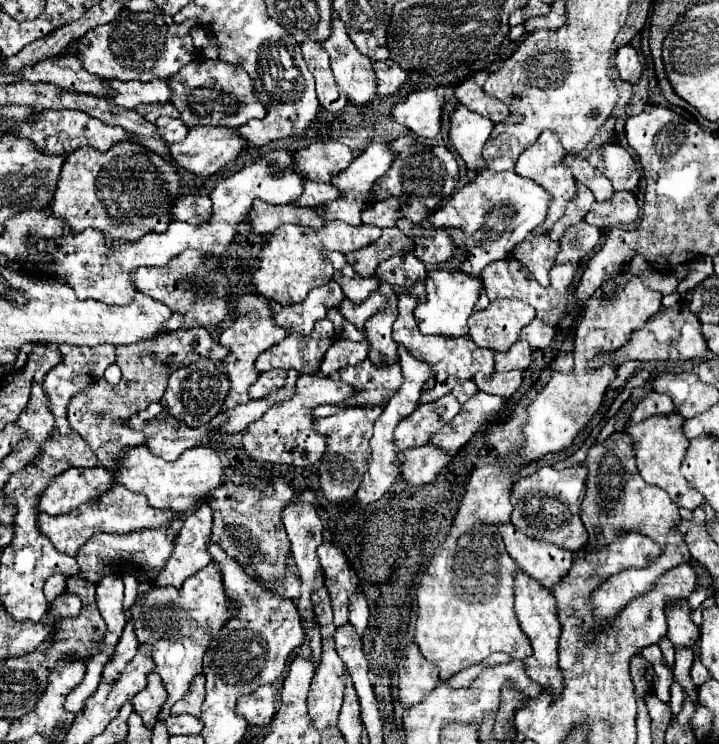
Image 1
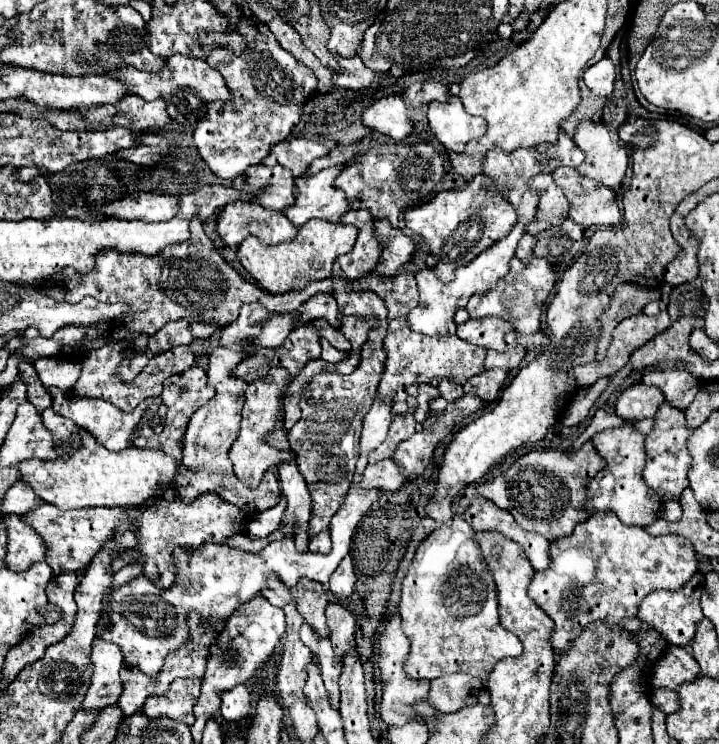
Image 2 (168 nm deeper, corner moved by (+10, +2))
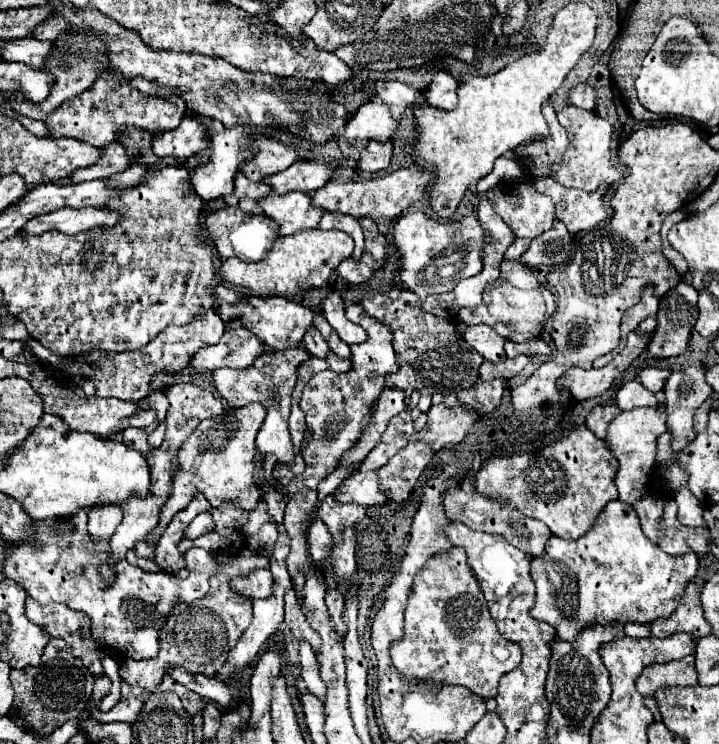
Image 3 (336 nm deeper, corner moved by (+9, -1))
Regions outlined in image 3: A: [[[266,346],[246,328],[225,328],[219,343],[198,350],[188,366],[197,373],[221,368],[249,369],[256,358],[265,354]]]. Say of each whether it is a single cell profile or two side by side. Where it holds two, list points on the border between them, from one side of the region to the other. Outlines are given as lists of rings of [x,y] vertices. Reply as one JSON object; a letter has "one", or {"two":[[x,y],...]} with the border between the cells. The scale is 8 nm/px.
{"A":"one"}

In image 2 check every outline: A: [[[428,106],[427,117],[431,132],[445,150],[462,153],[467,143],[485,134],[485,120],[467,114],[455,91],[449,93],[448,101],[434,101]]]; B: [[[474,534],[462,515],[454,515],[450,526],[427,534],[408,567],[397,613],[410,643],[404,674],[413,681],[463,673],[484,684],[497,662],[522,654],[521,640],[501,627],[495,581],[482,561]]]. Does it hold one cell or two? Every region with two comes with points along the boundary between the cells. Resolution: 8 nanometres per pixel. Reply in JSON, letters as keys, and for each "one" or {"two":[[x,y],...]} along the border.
{"A":"one","B":"one"}

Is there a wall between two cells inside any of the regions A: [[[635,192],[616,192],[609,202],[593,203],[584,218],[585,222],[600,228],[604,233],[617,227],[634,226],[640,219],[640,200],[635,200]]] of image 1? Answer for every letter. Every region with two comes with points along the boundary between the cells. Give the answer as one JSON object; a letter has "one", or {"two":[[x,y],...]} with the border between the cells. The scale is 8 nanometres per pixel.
{"A":"one"}

